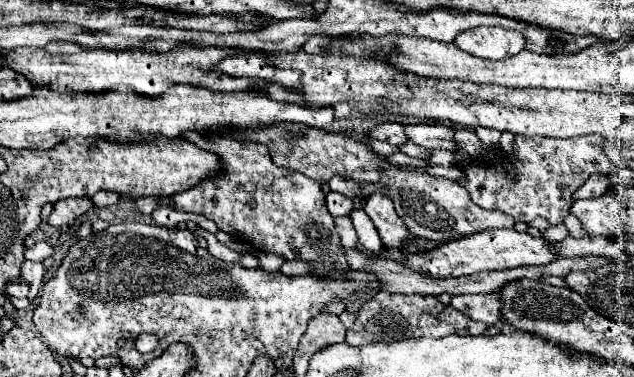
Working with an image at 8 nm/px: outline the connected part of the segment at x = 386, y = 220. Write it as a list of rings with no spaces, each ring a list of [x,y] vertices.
[[[383,195],[367,197],[365,213],[375,223],[385,247],[401,247],[407,241],[409,233],[405,231],[405,225],[401,225],[401,219],[397,219],[391,199],[385,199]]]

